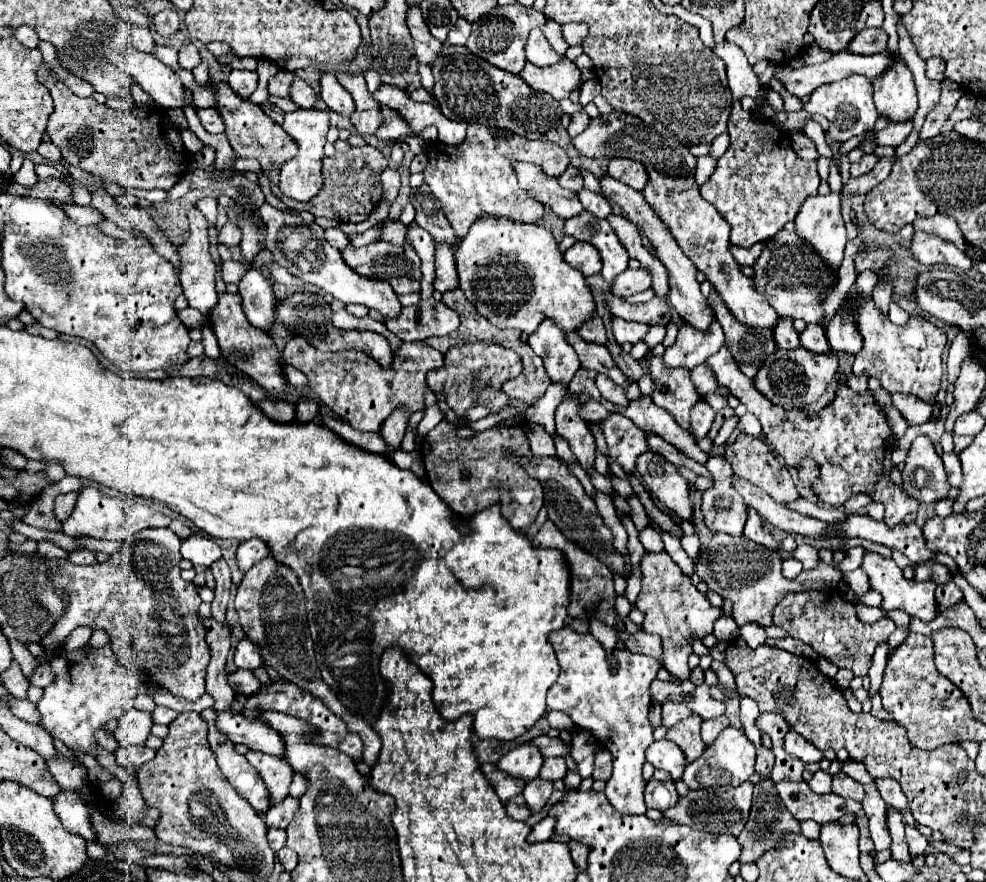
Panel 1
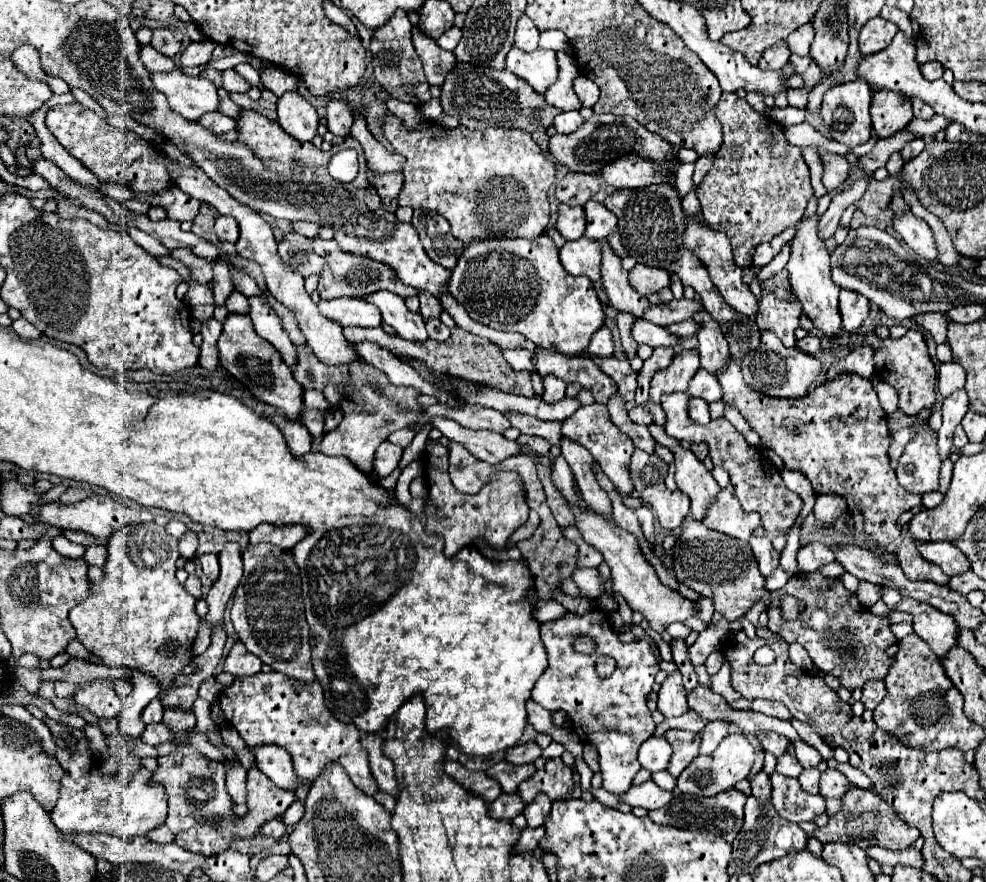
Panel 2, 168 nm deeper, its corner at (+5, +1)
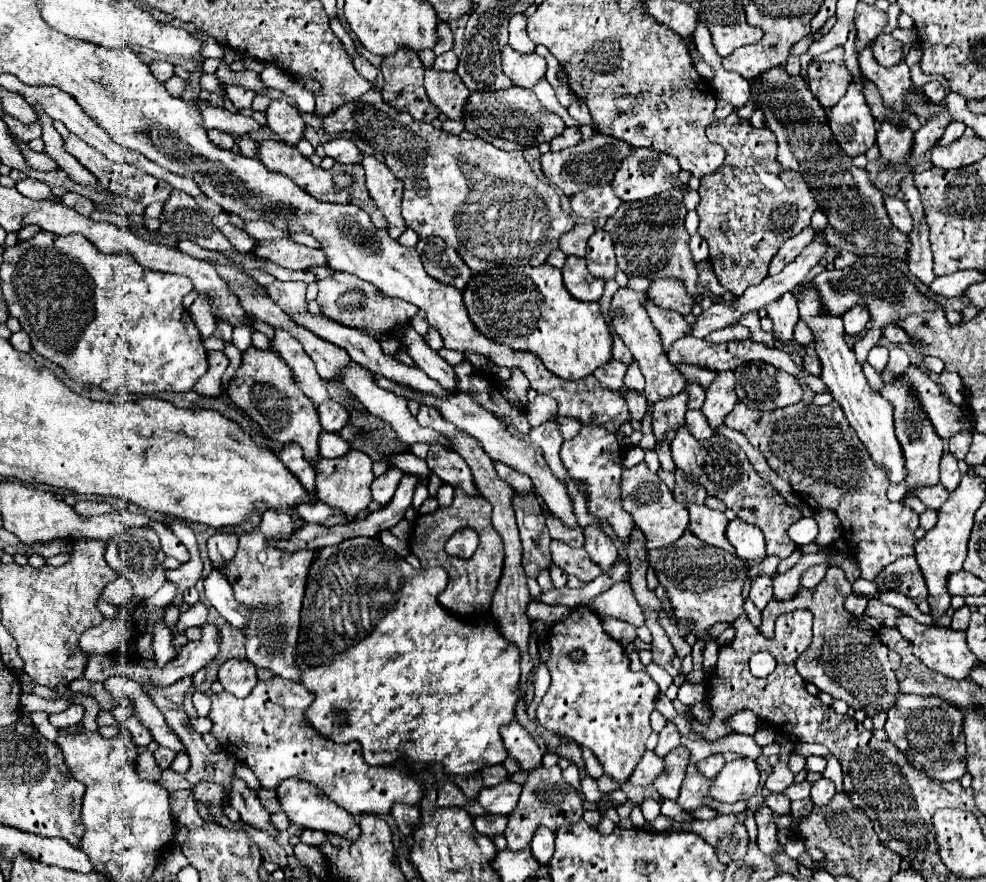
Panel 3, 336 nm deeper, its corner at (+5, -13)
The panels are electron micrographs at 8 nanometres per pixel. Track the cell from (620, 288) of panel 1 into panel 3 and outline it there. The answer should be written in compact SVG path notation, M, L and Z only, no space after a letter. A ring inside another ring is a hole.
M664 278L664 280L652 282L646 294L648 294L648 298L652 298L652 302L656 302L656 306L664 306L664 308L676 310L680 314L688 314L694 304L694 300L692 300L692 296L688 296L684 284L674 278Z

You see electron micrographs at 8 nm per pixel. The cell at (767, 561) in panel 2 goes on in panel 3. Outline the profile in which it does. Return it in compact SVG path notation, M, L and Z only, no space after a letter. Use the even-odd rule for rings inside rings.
M756 576L750 586L750 600L762 610L772 600L772 576Z

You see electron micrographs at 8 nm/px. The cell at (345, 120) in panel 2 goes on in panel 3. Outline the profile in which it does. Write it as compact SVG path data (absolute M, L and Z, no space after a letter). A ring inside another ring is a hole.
M332 138L324 144L324 150L326 150L326 156L330 156L342 164L354 164L354 162L362 160L360 150L348 138Z

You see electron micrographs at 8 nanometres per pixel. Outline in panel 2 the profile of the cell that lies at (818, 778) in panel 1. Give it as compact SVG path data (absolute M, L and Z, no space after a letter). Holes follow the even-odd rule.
M806 768L798 776L798 782L808 794L818 794L818 780L820 780L820 770L818 768Z

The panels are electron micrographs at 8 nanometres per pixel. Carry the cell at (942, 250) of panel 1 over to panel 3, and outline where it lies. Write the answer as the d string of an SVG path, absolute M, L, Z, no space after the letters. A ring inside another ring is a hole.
M886 198L884 206L888 210L892 226L896 226L896 230L900 230L902 234L910 234L914 222L912 222L912 216L910 216L906 204L902 200L898 200L898 198Z

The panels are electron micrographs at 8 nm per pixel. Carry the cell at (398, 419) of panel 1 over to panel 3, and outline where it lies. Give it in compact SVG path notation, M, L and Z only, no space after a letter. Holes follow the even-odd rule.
M390 466L382 476L378 476L372 482L372 498L380 504L388 504L400 484L400 478L404 476L404 472L396 466Z

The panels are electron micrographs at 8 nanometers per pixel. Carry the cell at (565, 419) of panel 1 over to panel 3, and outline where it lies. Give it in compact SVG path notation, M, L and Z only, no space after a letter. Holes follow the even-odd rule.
M592 524L592 526L586 526L584 528L584 536L586 536L586 542L584 542L584 550L590 554L590 558L602 568L602 570L608 570L616 558L618 558L618 550L612 542L612 538L602 530L602 526L598 524Z

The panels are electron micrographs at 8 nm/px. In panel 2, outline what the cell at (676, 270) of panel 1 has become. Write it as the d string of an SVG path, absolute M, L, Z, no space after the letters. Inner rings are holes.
M700 312L700 316L696 316L696 322L702 324L700 332L696 334L700 346L700 366L706 368L710 374L720 374L728 368L730 364L730 350L728 350L728 342L724 338L724 334L720 332L720 326L716 324L716 320L712 320L708 316L708 312Z

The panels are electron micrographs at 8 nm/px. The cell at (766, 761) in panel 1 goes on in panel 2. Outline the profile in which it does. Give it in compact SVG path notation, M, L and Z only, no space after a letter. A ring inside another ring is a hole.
M760 772L758 776L754 776L754 780L750 782L750 786L752 786L752 796L762 806L766 806L768 800L770 800L770 792L772 792L772 788L770 788L770 776L766 772Z

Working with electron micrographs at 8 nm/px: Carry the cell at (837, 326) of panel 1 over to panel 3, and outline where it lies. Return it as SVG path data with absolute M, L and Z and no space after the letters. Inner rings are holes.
M854 306L852 310L848 310L842 316L842 320L844 320L844 328L846 328L848 336L860 336L866 330L866 324L870 322L870 314L868 314L868 310Z

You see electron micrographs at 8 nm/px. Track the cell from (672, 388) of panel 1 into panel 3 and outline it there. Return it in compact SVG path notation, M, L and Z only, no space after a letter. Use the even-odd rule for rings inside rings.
M680 426L680 430L676 430L676 436L672 440L672 460L680 470L684 470L686 478L700 482L710 496L718 496L726 504L726 508L732 508L736 512L738 518L758 526L766 536L768 554L774 554L784 560L794 552L796 544L788 538L786 530L796 520L800 520L802 514L794 506L790 506L770 482L766 482L756 474L756 470L752 468L740 446L736 446L734 442L726 440L720 434L714 434L712 440L700 442L692 438L686 426Z

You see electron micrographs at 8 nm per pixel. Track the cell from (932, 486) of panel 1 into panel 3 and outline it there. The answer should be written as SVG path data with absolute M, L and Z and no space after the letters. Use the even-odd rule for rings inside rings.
M896 378L888 384L884 384L882 396L888 402L892 402L892 406L894 406L894 426L896 426L896 436L898 436L898 442L904 450L904 458L906 458L906 484L908 484L908 488L938 484L942 440L934 432L930 420L924 416L916 398L910 394L908 382L904 382L904 378Z

